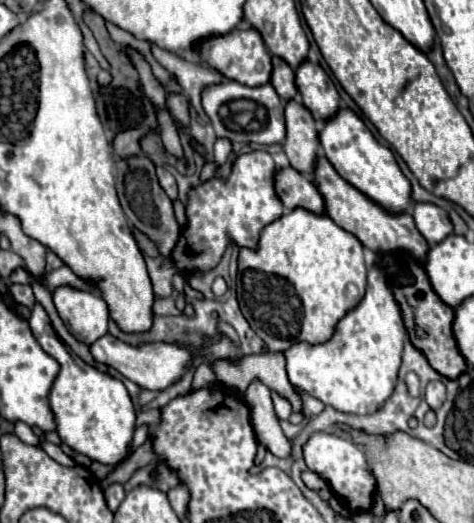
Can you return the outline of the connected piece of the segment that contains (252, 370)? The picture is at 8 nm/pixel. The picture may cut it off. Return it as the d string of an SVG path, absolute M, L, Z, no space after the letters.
M282 352L242 356L234 364L220 360L212 366L212 370L222 384L226 384L228 388L234 388L238 392L244 392L254 378L260 378L270 390L286 396L294 410L296 408L302 410L302 400L294 392L288 376L286 376L286 358Z

